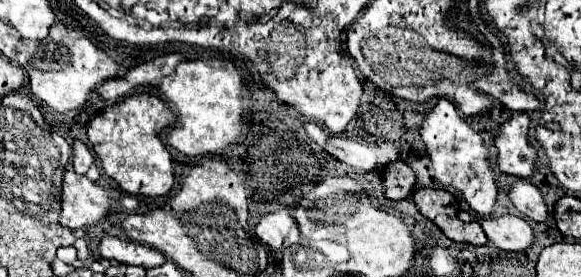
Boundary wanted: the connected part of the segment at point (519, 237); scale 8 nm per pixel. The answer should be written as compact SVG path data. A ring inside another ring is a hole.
M458 211L460 221L476 221L480 227L484 225L484 233L492 245L496 245L502 251L522 251L532 245L534 231L532 227L516 215L498 215L498 217L484 217L480 219L478 215L470 211Z

